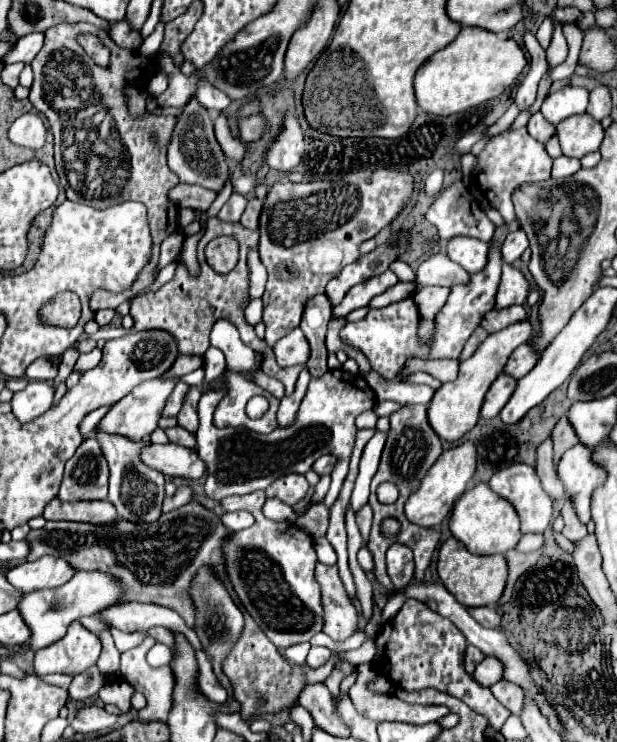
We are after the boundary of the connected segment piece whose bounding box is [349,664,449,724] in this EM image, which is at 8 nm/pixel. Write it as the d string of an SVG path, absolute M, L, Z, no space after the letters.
M359 664L357 666L357 682L349 690L349 698L355 704L357 712L363 718L369 718L377 724L381 722L407 722L407 724L425 724L431 720L439 720L449 714L447 706L417 706L403 702L395 694L381 694L369 688L369 684L381 676L375 666Z

